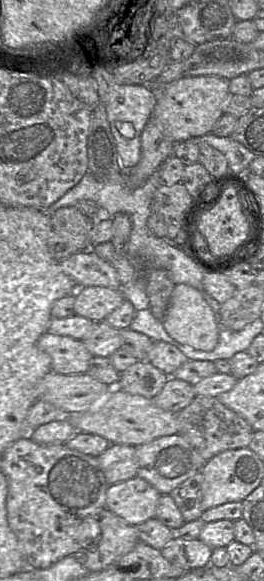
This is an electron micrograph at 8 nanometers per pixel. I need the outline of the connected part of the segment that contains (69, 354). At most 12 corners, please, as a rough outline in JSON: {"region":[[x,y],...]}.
{"region":[[50,332],[37,345],[52,371],[87,373],[94,357],[82,341]]}

